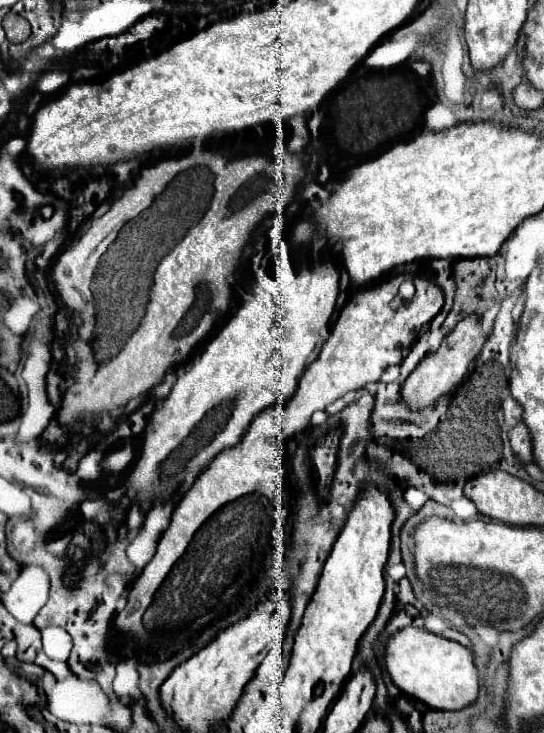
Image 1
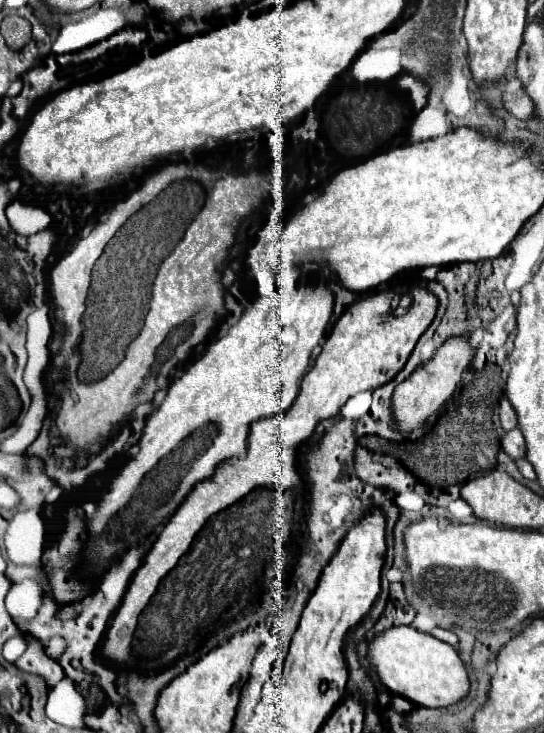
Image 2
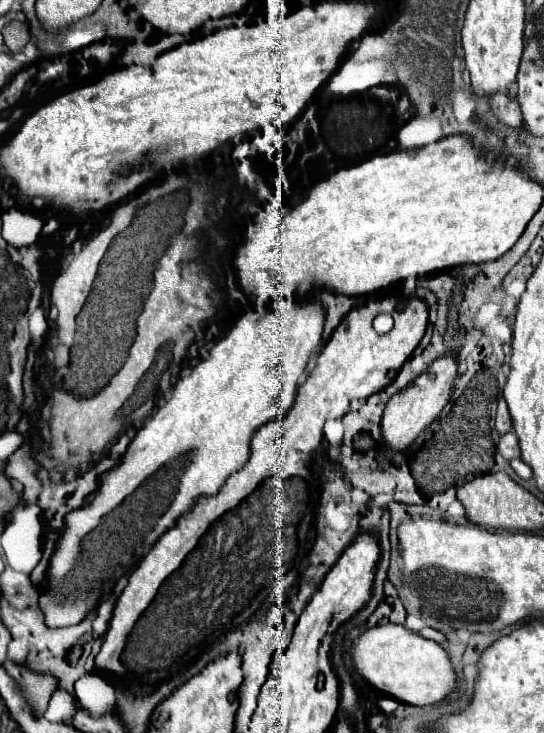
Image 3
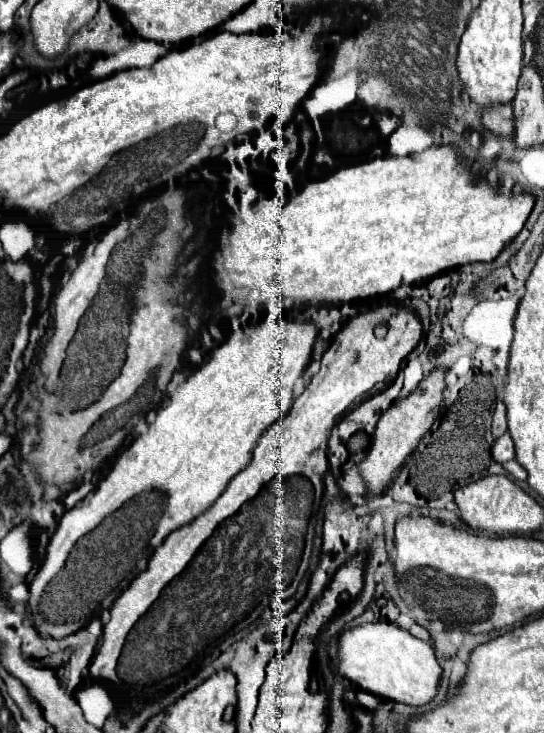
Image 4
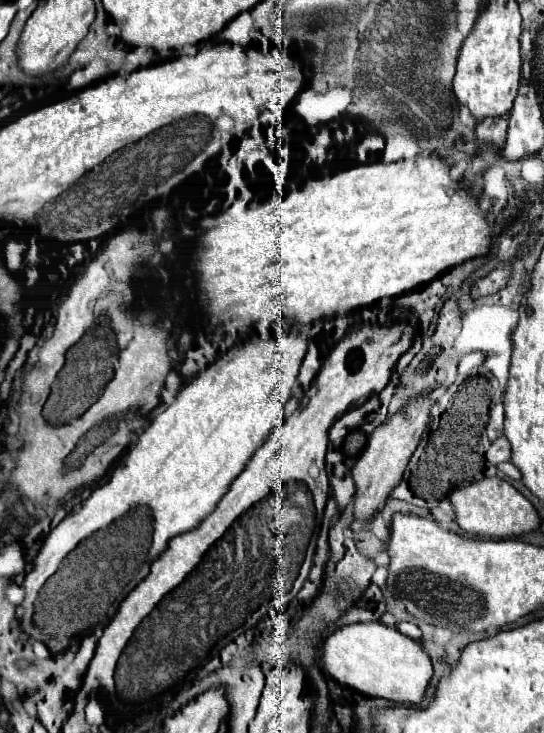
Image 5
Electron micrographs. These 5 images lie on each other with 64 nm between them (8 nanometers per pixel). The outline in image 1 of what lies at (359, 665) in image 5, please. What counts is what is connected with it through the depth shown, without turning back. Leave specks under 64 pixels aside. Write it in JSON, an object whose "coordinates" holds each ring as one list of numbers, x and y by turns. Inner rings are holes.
{"coordinates":[[402,628,388,642,386,664,392,682,434,710,462,710,478,700,480,674,470,648,422,628]]}

